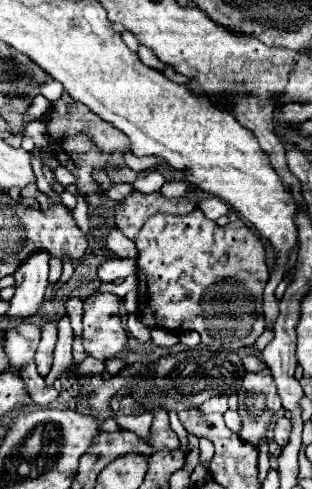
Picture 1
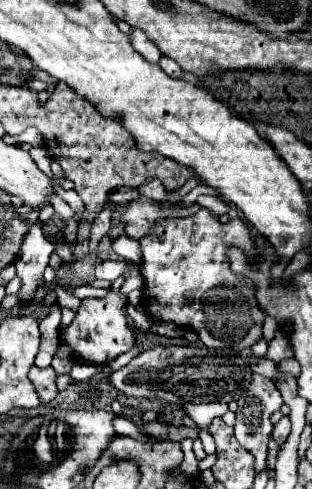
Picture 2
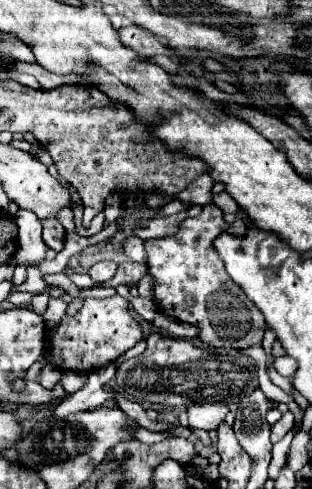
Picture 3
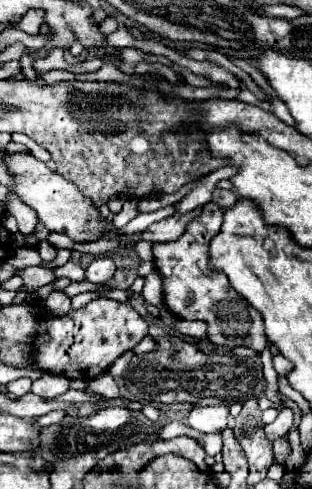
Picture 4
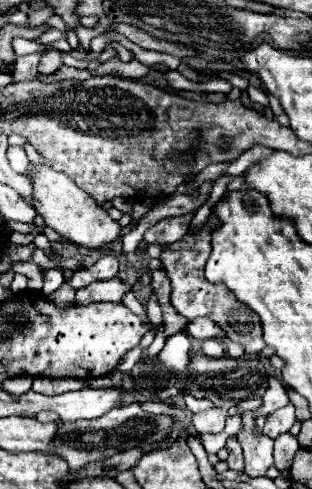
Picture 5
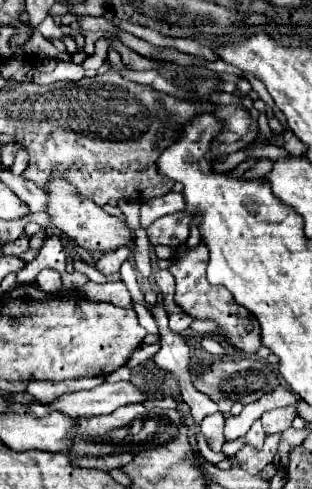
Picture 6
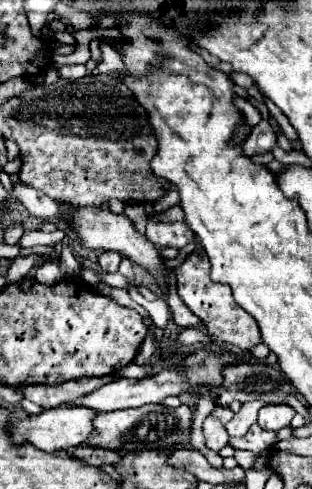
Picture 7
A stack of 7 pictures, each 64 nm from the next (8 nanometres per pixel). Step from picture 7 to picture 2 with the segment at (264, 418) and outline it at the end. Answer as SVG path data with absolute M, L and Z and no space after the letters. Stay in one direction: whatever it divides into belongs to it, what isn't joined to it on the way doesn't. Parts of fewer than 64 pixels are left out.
M282 416L282 420L278 424L274 424L274 432L272 432L272 438L278 442L278 444L284 444L286 438L290 434L290 416Z

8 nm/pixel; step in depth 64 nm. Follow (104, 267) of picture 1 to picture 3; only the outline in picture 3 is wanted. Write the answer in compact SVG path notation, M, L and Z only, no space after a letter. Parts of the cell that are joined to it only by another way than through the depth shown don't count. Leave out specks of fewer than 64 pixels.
M96 262L94 266L88 268L88 274L94 282L106 282L114 276L116 272L116 262Z

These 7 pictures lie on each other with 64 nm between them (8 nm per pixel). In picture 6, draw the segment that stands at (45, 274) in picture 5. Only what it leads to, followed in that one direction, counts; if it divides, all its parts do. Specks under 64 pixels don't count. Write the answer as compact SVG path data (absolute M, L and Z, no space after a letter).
M42 270L36 278L36 284L48 294L54 294L54 292L62 290L62 278L56 270Z

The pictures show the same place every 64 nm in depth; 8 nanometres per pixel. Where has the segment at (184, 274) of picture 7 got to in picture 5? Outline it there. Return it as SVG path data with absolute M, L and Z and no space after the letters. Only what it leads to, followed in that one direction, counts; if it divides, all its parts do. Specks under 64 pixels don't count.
M210 220L196 238L188 234L184 240L180 240L176 244L162 246L160 260L172 282L172 304L188 320L194 320L198 316L208 316L210 320L220 324L226 330L226 334L230 336L230 340L238 342L246 350L246 354L260 354L266 344L262 340L262 326L260 326L258 318L254 316L254 312L248 310L244 304L240 304L236 300L236 296L232 296L232 292L228 292L228 288L224 288L222 284L208 284L204 280L204 264L210 256L208 228L212 228Z

